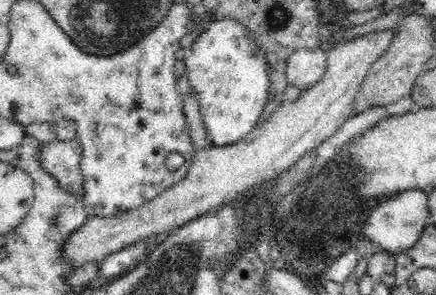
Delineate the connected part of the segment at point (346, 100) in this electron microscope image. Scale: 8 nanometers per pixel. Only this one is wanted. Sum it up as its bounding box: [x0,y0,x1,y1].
[63,29,395,267]

